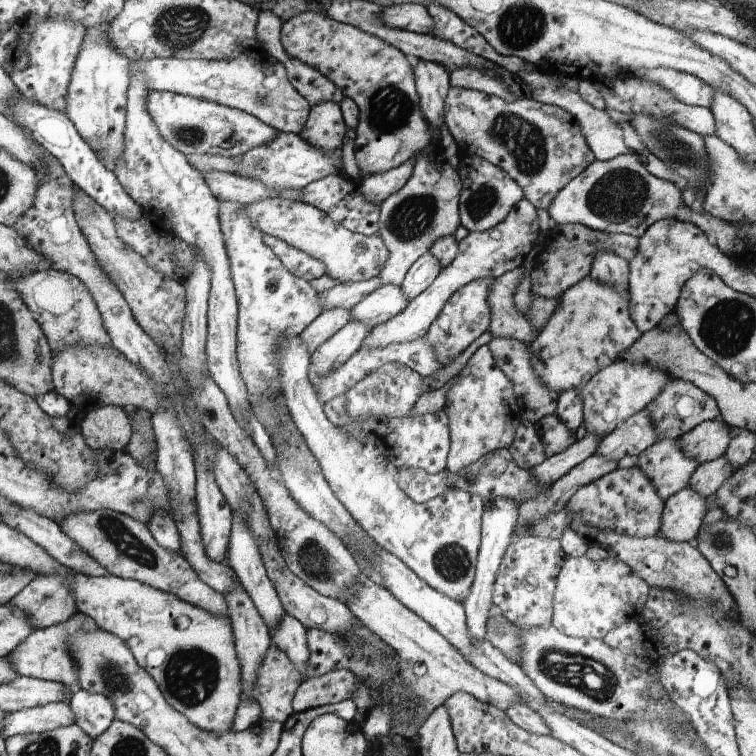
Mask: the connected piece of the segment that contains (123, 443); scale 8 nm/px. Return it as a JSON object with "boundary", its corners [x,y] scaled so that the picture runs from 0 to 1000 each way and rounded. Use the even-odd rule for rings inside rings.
{"boundary":[[[131,536],[112,545],[106,573],[111,585],[128,595],[164,597],[176,575],[169,541]]]}

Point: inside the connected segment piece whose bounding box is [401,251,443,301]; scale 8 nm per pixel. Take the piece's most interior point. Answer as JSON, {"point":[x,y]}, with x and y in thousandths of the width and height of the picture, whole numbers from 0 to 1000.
{"point":[560,361]}

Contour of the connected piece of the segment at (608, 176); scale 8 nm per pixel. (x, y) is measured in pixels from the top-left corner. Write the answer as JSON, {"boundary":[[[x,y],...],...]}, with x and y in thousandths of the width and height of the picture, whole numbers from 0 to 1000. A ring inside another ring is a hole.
{"boundary":[[[833,201],[816,206],[806,213],[792,213],[788,210],[765,234],[759,234],[745,251],[741,251],[734,265],[724,275],[730,295],[737,298],[767,295],[804,308],[825,308],[847,315],[865,294],[878,288],[894,290],[897,278],[907,270],[902,263],[902,255],[884,238],[876,238],[860,229],[853,222],[853,216],[847,204]]]}

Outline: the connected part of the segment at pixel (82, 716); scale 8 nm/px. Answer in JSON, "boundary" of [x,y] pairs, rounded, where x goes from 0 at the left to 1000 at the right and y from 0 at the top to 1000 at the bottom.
{"boundary":[[[102,911],[95,918],[91,931],[101,947],[99,958],[108,962],[123,979],[138,971],[152,951],[151,929],[135,918]]]}

